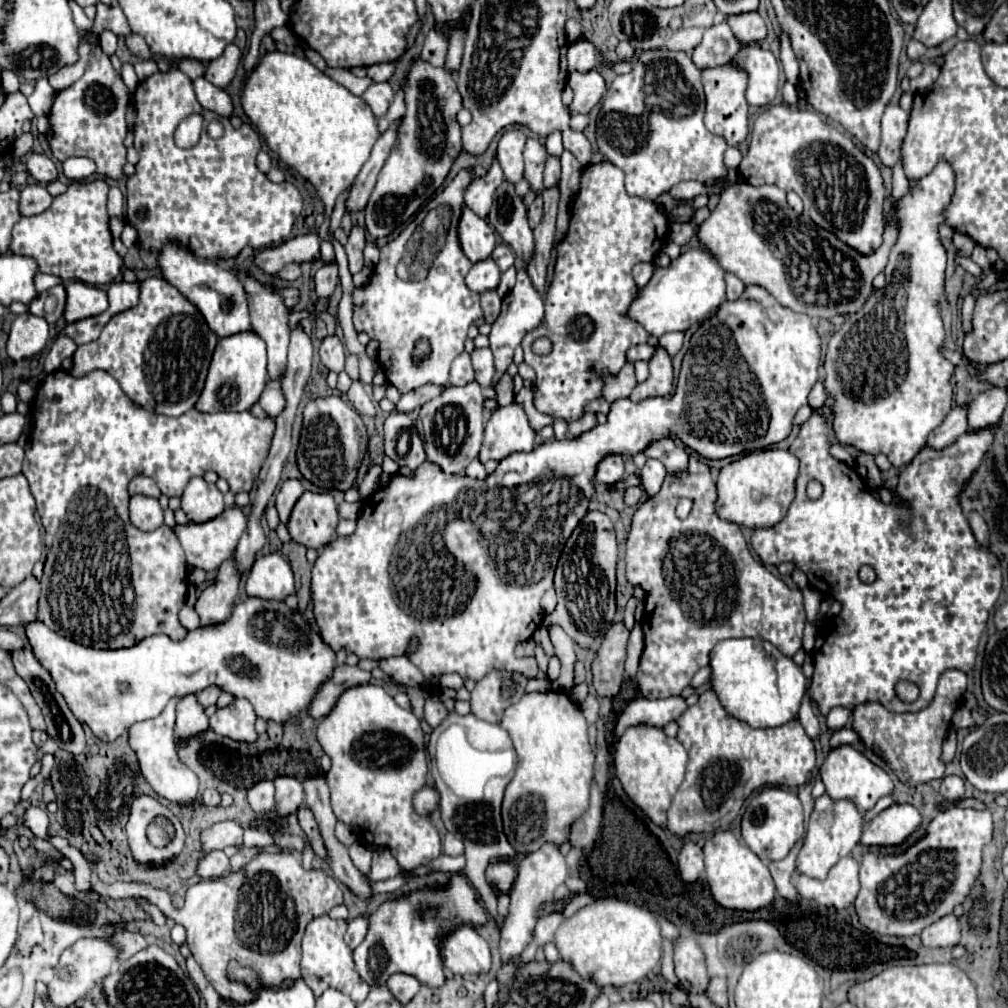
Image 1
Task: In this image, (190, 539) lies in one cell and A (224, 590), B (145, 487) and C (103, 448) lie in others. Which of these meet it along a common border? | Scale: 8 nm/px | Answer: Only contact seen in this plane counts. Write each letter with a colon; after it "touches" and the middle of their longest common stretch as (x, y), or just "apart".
A: touches (223, 563)
B: apart
C: touches (180, 545)

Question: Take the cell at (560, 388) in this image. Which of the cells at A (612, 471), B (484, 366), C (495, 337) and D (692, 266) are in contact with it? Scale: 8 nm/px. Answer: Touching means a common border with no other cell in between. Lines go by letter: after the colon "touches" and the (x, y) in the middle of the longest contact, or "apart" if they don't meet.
A: apart
B: apart
C: touches (541, 321)
D: touches (634, 318)

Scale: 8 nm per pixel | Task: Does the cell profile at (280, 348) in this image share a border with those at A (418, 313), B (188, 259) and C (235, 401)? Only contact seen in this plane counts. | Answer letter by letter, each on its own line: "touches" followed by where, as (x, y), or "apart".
A: apart
B: touches (247, 302)
C: touches (266, 352)

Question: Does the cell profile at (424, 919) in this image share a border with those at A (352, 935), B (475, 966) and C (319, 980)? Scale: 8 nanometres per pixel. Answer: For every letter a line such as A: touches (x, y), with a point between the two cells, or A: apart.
A: touches (365, 933)
B: touches (445, 939)
C: touches (358, 972)

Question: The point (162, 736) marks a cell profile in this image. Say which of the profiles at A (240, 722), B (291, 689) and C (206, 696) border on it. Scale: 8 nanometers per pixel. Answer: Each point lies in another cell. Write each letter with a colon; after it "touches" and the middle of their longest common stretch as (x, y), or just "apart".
A: apart
B: touches (150, 718)
C: apart

